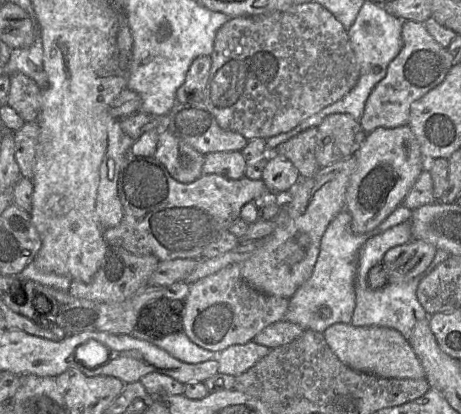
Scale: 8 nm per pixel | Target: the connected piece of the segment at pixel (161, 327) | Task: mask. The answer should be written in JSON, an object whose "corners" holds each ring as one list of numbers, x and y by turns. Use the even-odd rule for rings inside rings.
{"corners":[[159,298,142,307,135,330,153,338,183,331,185,300]]}

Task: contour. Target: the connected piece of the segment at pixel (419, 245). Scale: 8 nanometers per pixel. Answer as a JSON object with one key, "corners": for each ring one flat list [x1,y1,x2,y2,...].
{"corners":[[415,239,389,249,382,259,387,270,387,283,403,283,421,275,437,250,432,244]]}

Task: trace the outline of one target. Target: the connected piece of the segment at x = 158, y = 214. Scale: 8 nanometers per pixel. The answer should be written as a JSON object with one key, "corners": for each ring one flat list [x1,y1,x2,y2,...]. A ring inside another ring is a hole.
{"corners":[[128,153,117,180,118,197,123,208,120,223,103,231,109,247,121,247,135,255,153,255,159,261,203,258,208,245,215,242,240,218,242,207,266,193,268,188,260,180,247,177,228,179,218,174,202,174,197,180,183,184,175,180,154,156,143,157]]}

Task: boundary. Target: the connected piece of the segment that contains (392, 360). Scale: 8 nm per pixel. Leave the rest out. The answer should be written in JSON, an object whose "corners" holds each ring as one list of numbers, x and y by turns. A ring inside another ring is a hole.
{"corners":[[337,323,323,332,323,336,339,360,360,372,384,378,423,379,424,370,410,343,398,331,385,327,355,327]]}

